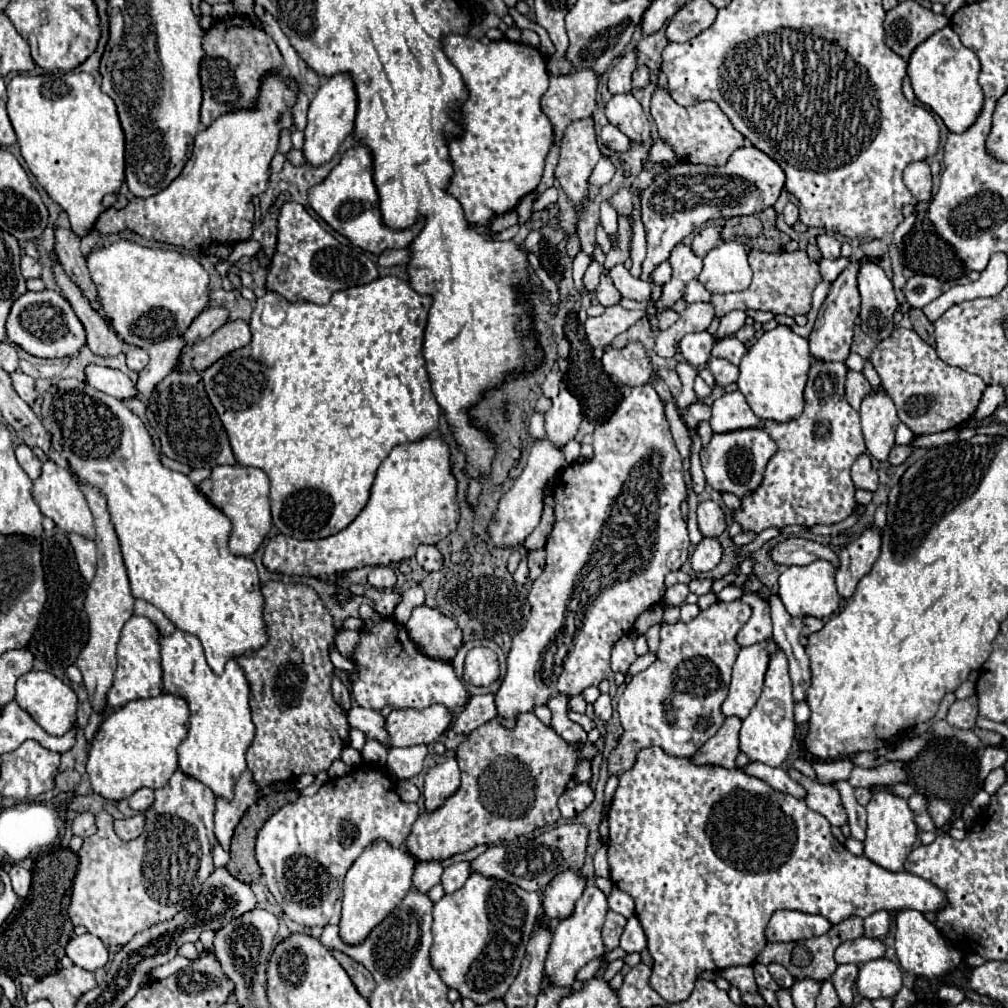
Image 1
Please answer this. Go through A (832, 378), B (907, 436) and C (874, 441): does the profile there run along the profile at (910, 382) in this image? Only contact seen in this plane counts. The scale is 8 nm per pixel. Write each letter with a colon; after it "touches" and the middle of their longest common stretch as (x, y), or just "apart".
A: apart
B: touches (908, 427)
C: touches (893, 403)

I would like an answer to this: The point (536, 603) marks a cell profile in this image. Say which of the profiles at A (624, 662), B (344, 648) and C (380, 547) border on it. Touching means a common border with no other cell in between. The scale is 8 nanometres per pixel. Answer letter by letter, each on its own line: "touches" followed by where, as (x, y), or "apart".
A: touches (612, 649)
B: apart
C: apart

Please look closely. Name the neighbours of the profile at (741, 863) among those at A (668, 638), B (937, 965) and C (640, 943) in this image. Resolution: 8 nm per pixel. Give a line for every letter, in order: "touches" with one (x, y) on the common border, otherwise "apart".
A: touches (662, 750)
B: touches (910, 908)
C: touches (644, 935)

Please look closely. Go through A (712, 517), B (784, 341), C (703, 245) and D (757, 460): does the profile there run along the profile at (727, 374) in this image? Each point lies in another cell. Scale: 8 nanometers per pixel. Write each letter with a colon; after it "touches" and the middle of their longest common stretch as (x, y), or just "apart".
A: apart
B: touches (738, 374)
C: apart
D: apart

